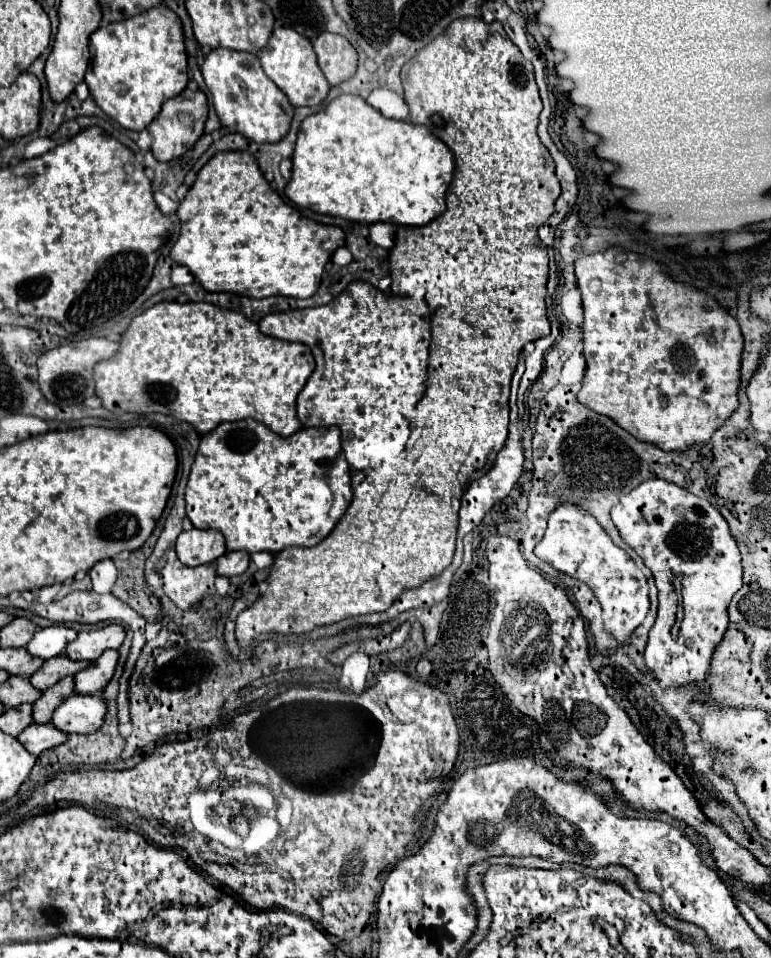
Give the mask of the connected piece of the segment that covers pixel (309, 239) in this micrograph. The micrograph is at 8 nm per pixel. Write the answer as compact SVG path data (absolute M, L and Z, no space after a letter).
M249 152L215 154L197 174L187 196L177 208L181 232L171 248L171 260L187 266L195 280L207 292L233 292L249 298L291 296L309 298L319 288L323 268L331 254L345 244L345 234L337 226L323 226L303 218L295 206L289 206L263 178L257 160Z

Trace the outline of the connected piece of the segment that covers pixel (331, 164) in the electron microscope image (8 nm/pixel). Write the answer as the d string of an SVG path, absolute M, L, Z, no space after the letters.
M341 94L327 108L307 116L297 132L295 150L291 156L291 180L285 186L285 196L317 214L337 216L351 222L375 224L389 222L395 226L425 226L445 212L445 192L453 178L453 154L445 144L423 126L403 120L389 120L377 114L363 98Z

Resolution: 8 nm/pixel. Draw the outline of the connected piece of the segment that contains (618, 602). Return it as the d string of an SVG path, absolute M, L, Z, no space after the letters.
M561 500L557 504L549 516L549 526L543 540L535 546L535 556L543 562L549 562L553 568L583 580L593 590L603 608L605 628L617 640L627 640L631 632L645 620L649 612L647 578L637 568L635 560L631 560L625 550L615 546L611 536L581 506L569 500Z

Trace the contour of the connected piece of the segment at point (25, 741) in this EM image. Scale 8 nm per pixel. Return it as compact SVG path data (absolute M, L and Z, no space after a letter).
M31 724L17 736L17 740L25 746L29 754L39 756L45 750L63 744L67 740L67 734L57 730L53 724Z

